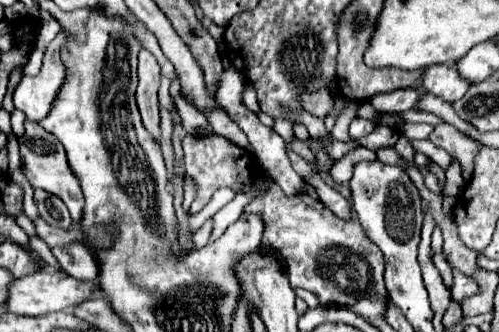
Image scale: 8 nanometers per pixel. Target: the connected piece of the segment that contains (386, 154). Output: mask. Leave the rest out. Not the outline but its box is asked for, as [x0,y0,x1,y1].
[377,147,399,165]

